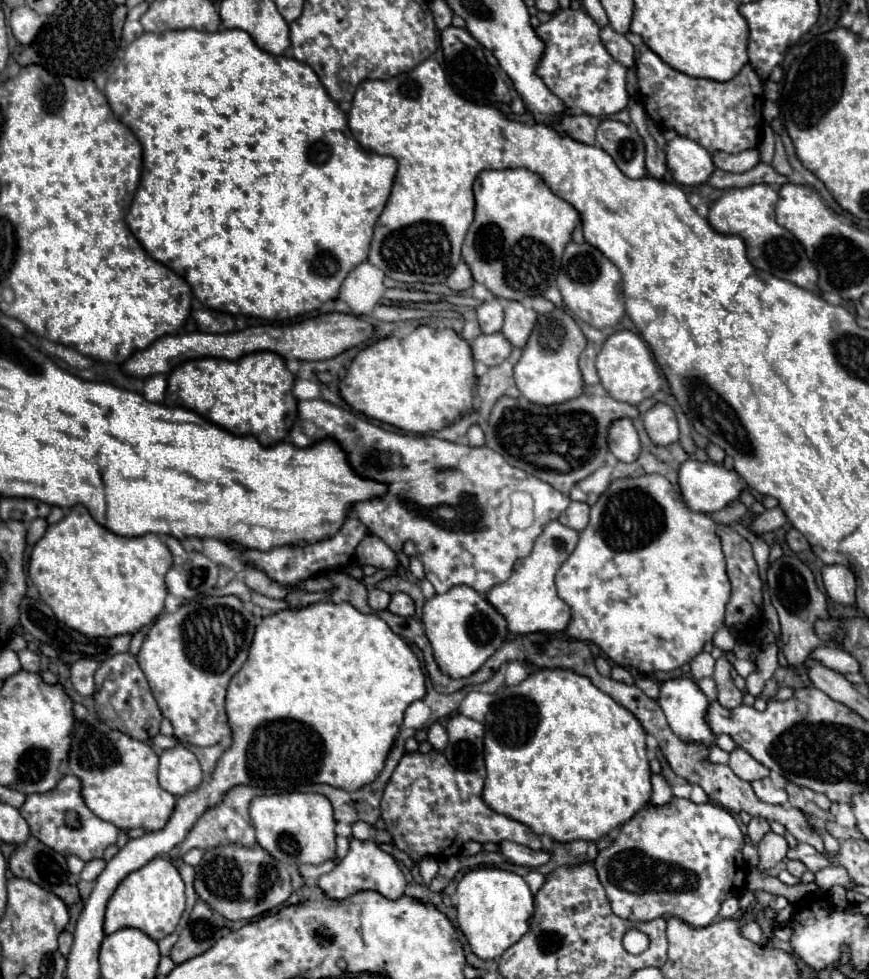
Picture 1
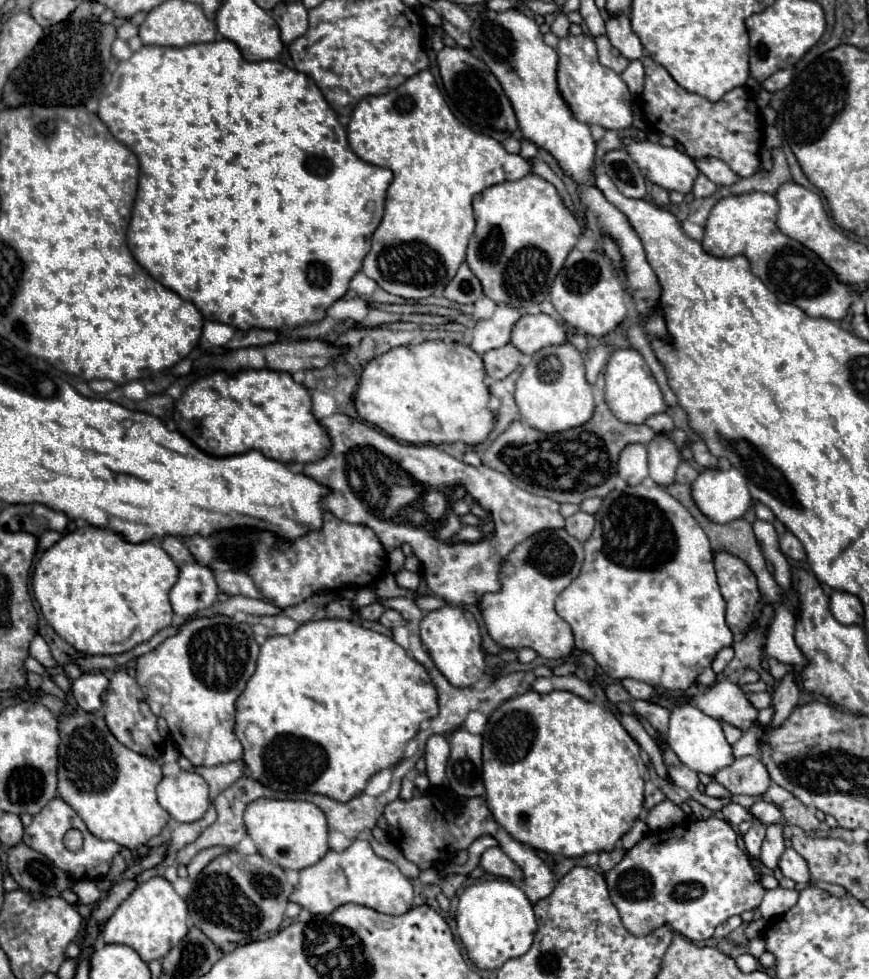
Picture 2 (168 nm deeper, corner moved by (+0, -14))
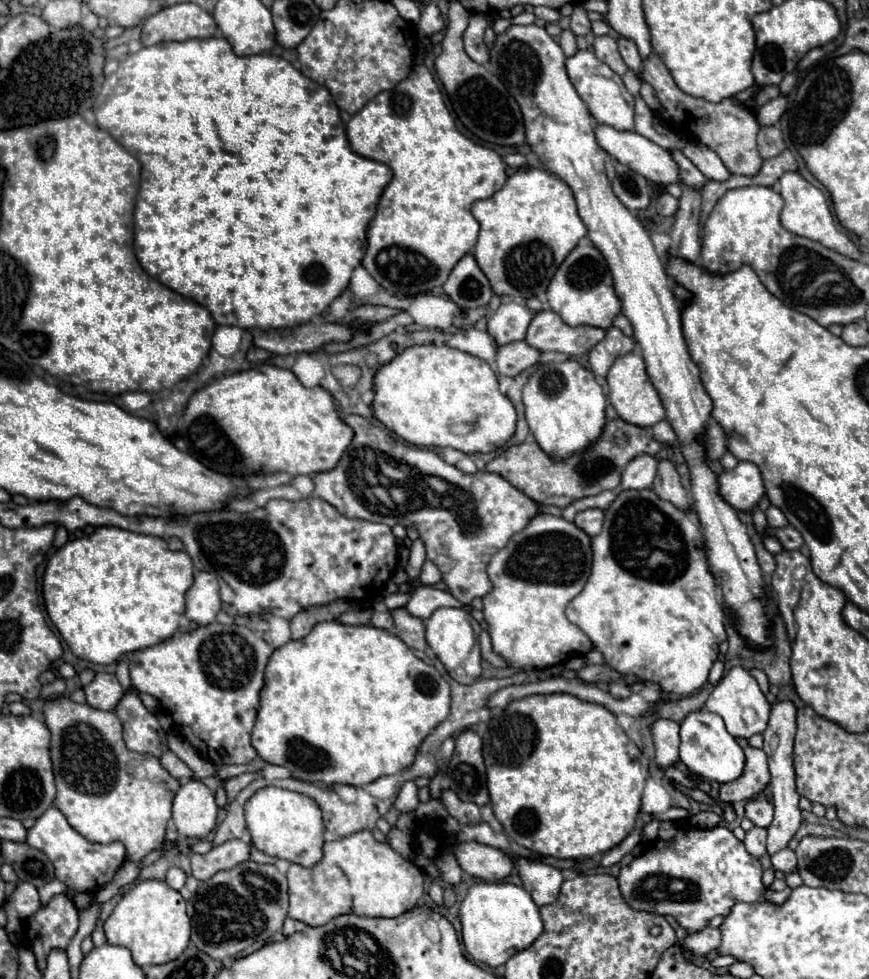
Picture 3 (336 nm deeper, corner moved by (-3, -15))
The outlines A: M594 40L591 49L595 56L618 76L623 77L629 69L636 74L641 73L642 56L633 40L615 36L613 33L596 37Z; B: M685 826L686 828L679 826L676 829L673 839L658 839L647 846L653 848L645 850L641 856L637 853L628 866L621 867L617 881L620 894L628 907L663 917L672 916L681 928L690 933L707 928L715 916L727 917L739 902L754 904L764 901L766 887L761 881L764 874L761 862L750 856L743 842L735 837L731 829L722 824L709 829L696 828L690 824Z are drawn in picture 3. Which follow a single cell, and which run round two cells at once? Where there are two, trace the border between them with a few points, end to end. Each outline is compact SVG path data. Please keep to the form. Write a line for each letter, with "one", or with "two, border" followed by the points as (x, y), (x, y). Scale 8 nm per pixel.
A: two, border (616, 36), (615, 40), (619, 55), (630, 68)
B: one

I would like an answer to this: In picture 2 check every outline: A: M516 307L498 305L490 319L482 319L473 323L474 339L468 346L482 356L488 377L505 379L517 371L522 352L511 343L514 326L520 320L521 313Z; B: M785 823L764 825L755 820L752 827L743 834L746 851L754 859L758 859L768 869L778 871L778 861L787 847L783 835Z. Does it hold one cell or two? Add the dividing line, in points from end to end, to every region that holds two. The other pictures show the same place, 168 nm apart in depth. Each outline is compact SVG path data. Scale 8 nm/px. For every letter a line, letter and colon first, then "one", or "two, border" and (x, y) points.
A: two, border (510, 342), (487, 350), (481, 355)
B: two, border (767, 826), (760, 848), (759, 859)

